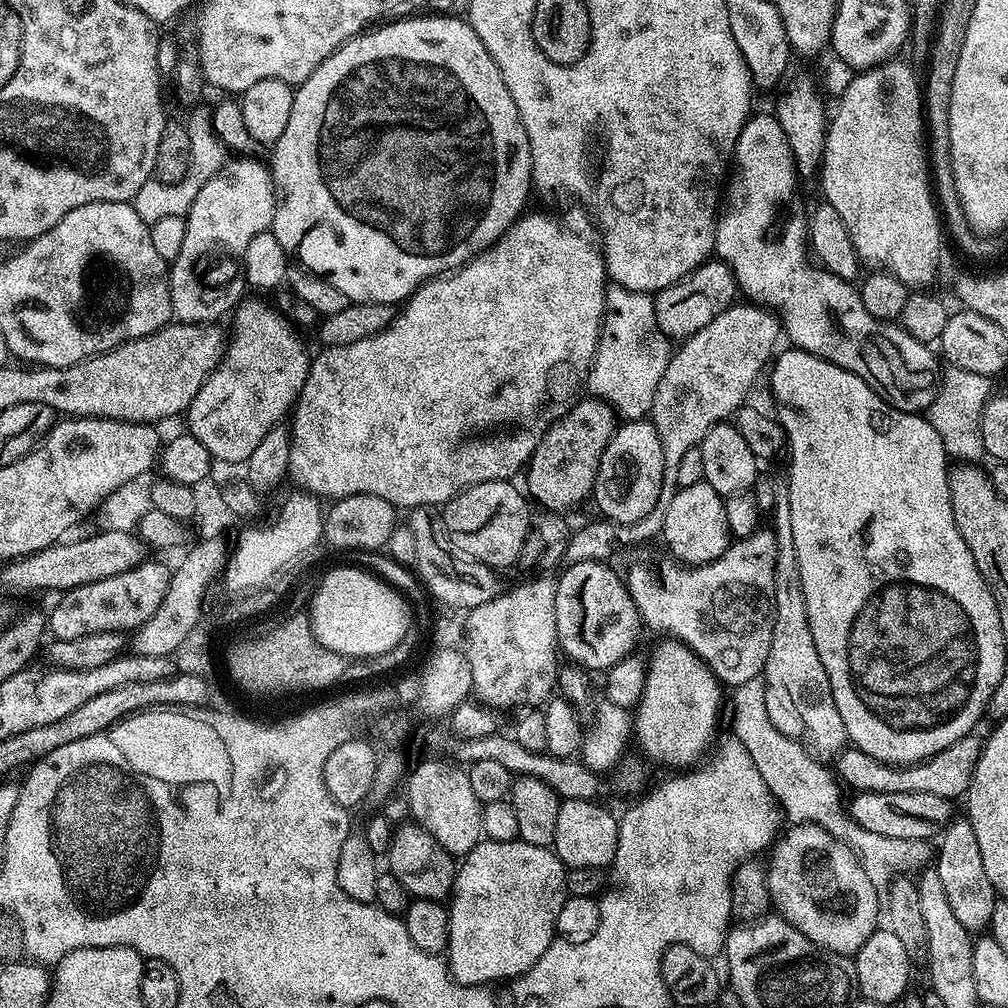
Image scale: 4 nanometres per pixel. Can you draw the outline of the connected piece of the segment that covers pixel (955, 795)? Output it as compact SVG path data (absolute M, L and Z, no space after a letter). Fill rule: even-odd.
M969 734L958 738L958 742L950 742L946 750L931 756L929 760L922 760L919 764L909 764L907 766L897 766L894 764L883 764L881 760L870 758L862 750L848 746L836 757L834 761L834 772L845 785L848 784L856 792L881 792L882 794L938 794L938 798L956 802L958 798L967 797L968 787L974 778L974 770L978 766L978 758L984 749L984 740L976 737L976 734Z

